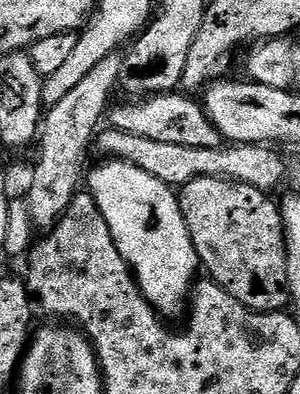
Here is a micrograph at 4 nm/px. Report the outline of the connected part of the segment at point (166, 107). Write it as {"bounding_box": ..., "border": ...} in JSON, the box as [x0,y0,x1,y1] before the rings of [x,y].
{"bounding_box":[107,92,223,148],"border":[[[170,92],[154,94],[144,100],[129,100],[133,102],[126,106],[114,105],[109,110],[107,122],[112,129],[131,132],[147,140],[160,140],[163,144],[187,144],[187,148],[219,148],[223,145],[219,128],[207,116],[204,105],[193,98],[196,97]]]}

